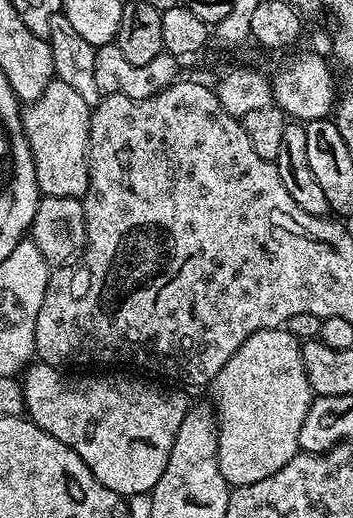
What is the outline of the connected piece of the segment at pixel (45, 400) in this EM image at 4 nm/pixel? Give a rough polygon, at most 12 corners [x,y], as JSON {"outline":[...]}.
{"outline":[[30,363],[28,419],[126,498],[152,492],[191,407],[133,376]]}

